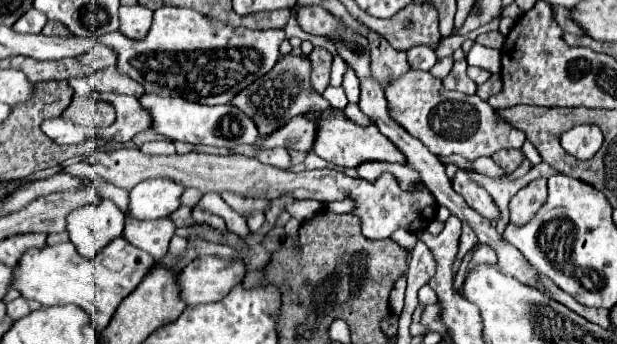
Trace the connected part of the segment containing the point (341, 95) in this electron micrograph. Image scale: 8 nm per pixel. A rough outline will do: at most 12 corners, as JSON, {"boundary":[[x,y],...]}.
{"boundary":[[328,86],[322,96],[332,108],[344,108],[348,104],[342,86]]}

